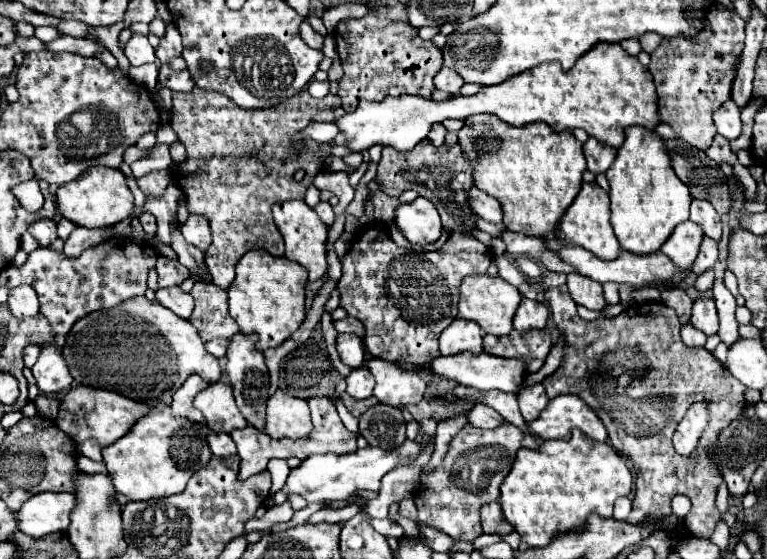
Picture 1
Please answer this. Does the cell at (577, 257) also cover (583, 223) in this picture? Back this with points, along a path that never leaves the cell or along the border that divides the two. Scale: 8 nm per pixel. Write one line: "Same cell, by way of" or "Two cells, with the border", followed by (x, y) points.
Two cells, with the border (554, 236), (569, 246), (586, 248), (589, 252), (592, 252), (592, 255), (598, 256), (603, 260), (614, 260), (622, 251)

